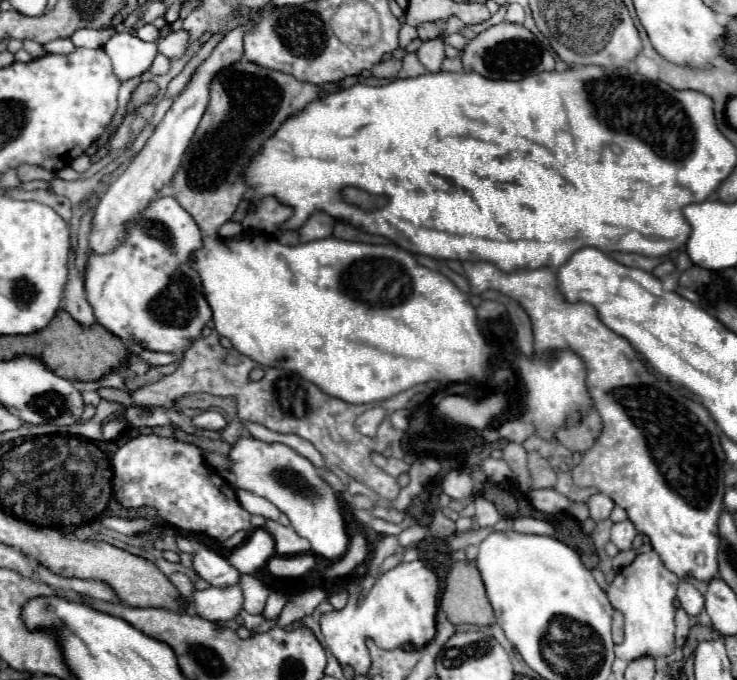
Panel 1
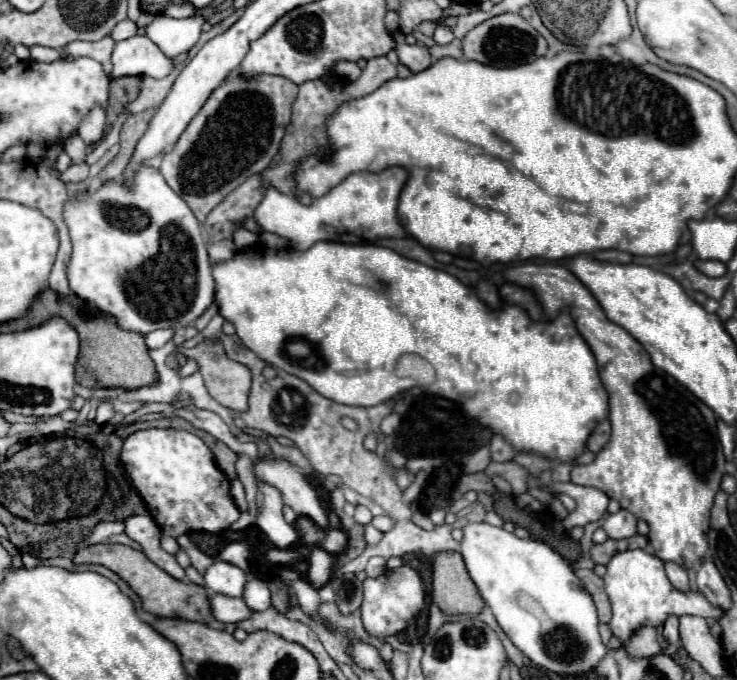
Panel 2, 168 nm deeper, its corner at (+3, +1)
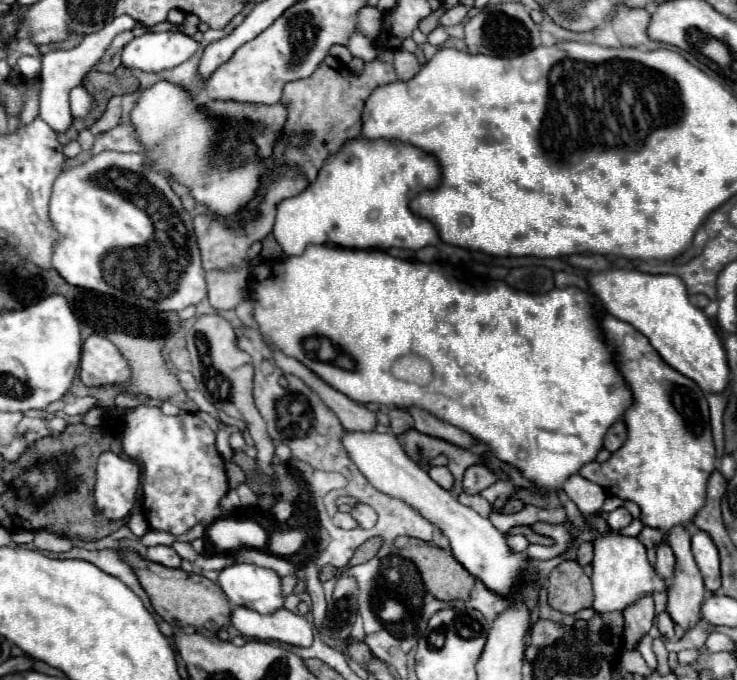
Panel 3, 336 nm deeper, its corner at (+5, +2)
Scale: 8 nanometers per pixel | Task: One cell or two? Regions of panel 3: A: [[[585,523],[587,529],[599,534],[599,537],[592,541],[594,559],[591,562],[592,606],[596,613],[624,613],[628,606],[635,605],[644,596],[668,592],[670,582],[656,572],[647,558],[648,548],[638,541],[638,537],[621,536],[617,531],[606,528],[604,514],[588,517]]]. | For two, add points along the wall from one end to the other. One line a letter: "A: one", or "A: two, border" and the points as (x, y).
A: one

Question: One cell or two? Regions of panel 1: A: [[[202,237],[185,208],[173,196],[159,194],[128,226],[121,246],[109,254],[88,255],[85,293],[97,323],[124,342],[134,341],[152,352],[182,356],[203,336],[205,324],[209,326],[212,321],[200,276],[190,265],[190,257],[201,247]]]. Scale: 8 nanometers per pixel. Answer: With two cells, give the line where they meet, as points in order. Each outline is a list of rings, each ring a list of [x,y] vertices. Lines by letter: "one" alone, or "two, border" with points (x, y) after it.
A: one

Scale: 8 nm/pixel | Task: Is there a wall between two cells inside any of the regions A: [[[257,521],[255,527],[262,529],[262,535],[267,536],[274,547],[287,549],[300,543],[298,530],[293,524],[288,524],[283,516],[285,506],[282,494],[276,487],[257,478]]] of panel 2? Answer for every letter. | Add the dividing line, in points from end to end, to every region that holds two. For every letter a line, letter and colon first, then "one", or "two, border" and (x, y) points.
A: one

